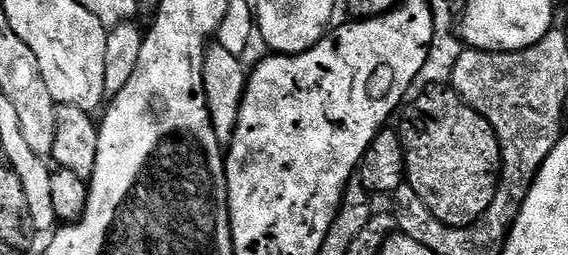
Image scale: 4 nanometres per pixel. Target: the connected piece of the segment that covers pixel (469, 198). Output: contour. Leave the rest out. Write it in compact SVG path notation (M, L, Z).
M427 86L422 91L415 101L412 99L402 109L403 121L397 124L397 131L403 143L403 153L407 159L407 180L415 183L416 190L423 195L424 202L428 204L426 207L433 213L434 219L442 221L449 228L474 225L482 221L498 189L502 162L498 136L489 121L481 114L477 114L473 106L465 103L454 87Z

